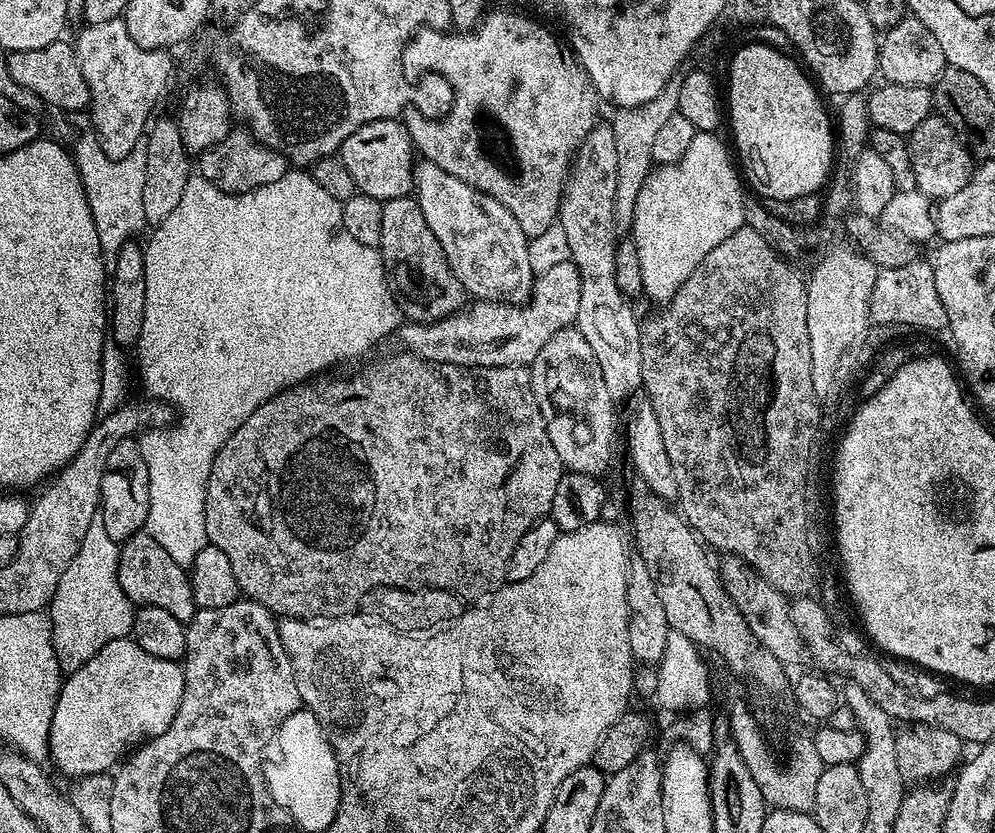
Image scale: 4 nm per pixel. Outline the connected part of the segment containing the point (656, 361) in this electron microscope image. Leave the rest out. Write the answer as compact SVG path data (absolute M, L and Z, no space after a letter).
M745 226L734 230L734 234L730 234L730 238L726 238L726 242L721 242L720 245L714 246L714 250L710 250L710 254L706 254L706 258L702 258L700 265L694 270L694 274L690 274L690 278L686 278L686 282L682 282L682 286L674 294L674 298L666 306L659 309L661 312L654 313L648 321L645 319L641 323L640 337L642 338L642 388L645 393L648 391L648 396L646 396L647 403L652 405L654 418L658 418L658 426L662 429L662 442L666 442L666 454L670 454L670 466L674 470L674 478L678 482L679 511L684 519L688 521L692 531L700 537L705 545L711 546L713 544L722 554L742 558L772 588L778 589L779 592L784 593L789 598L795 598L815 593L818 588L818 584L812 580L812 556L808 556L808 544L804 544L804 496L800 496L800 492L804 492L804 488L796 488L796 484L800 484L800 480L804 480L804 476L800 476L800 472L804 472L804 468L800 468L800 448L804 448L804 444L808 444L808 440L818 440L816 427L820 424L822 404L816 397L813 379L811 378L810 339L807 334L806 324L806 290L808 285L805 277L803 275L800 277L787 262L789 261L768 243L768 240L758 232L756 227Z

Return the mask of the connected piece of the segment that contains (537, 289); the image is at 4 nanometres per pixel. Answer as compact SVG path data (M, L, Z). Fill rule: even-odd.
M569 262L550 266L550 270L539 273L532 285L532 296L523 305L494 303L487 300L473 301L453 316L435 320L429 324L405 323L399 329L401 349L407 350L414 356L421 356L430 362L457 364L458 366L520 366L529 367L538 352L546 346L546 342L562 329L571 327L577 318L579 299L582 298L582 277L575 264Z

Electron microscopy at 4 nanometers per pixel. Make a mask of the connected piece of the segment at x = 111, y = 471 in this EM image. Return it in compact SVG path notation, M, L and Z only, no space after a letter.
M135 439L118 442L118 446L110 450L110 458L106 458L98 519L110 538L123 542L147 525L149 510L150 474L146 470L146 458L142 458L142 450Z

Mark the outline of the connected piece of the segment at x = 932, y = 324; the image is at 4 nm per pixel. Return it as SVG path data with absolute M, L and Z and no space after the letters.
M926 259L911 260L906 266L882 268L876 273L874 288L869 300L869 321L873 324L901 323L912 330L925 328L928 332L943 329L948 323L942 298L934 287L934 270Z

